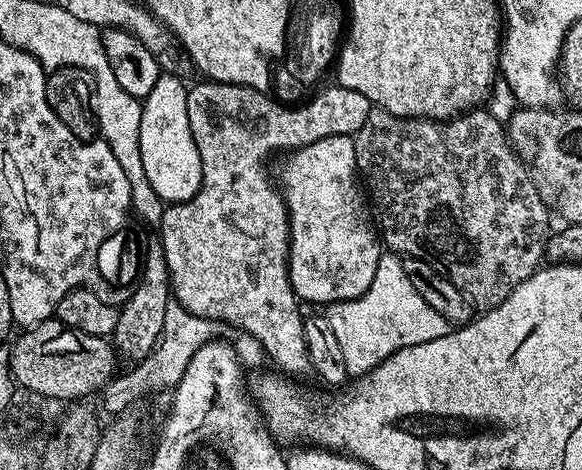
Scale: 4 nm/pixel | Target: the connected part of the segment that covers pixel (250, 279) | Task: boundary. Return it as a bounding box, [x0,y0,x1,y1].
[158,80,374,376]

